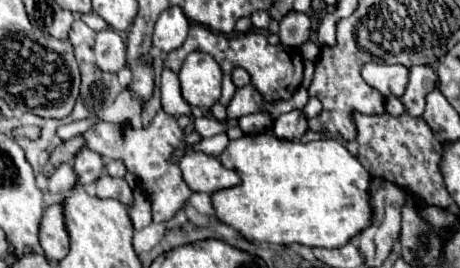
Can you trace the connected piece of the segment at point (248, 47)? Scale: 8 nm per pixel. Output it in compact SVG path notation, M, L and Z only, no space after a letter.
M192 23L188 37L184 41L182 47L178 47L176 51L170 51L164 67L178 73L186 55L192 51L202 51L212 55L222 69L222 87L219 102L228 106L237 88L232 82L231 72L235 67L244 67L250 77L252 77L252 85L268 99L268 101L276 101L276 99L290 99L294 95L294 91L300 87L302 83L302 55L298 49L294 47L286 47L286 45L270 45L268 39L260 32L255 30L246 33L238 33L238 35L222 35L222 33L212 33L208 27Z

